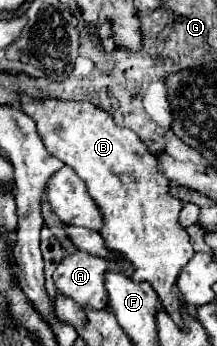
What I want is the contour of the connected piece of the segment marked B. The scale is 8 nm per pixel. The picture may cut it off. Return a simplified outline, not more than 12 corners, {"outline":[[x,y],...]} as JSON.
{"outline":[[19,96],[101,236],[183,324],[193,256],[155,156],[91,102]]}

